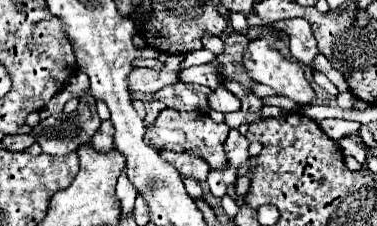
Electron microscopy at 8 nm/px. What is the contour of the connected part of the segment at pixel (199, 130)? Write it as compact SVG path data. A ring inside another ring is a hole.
M164 109L156 123L152 127L148 127L144 141L162 151L162 149L172 149L178 153L194 153L200 155L202 159L206 159L210 163L212 169L222 169L226 167L226 153L224 153L224 141L228 137L230 127L226 123L214 123L206 113L198 113L198 111L190 111L190 113L182 113L176 109Z

